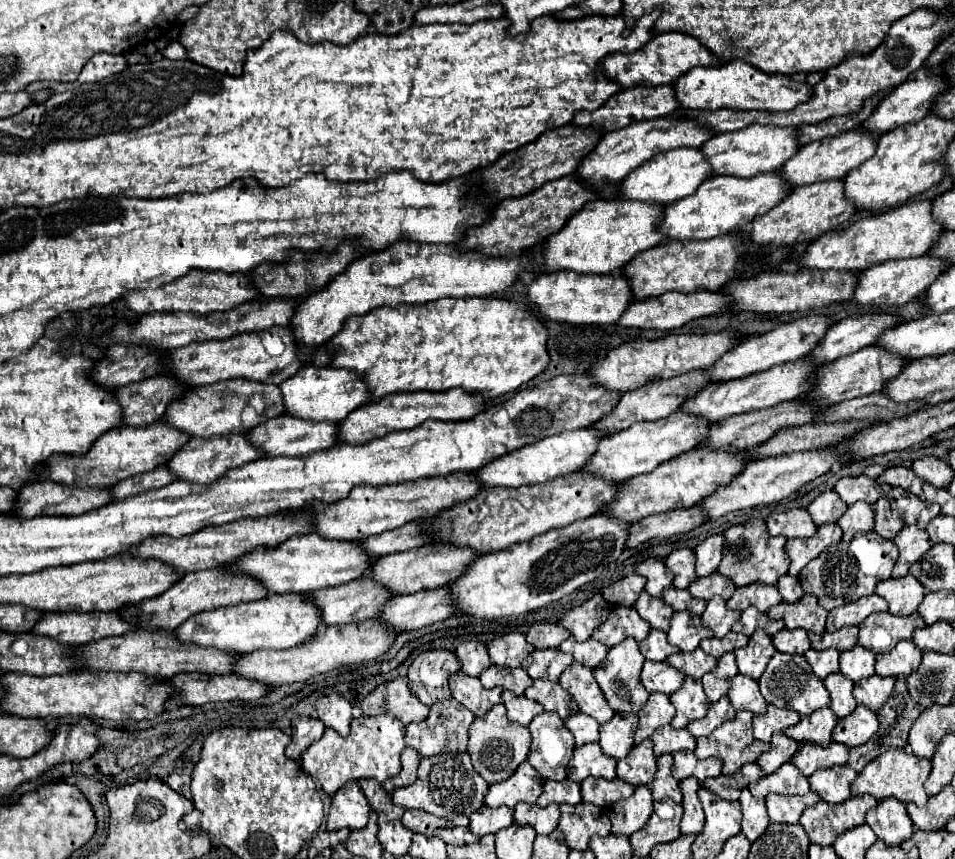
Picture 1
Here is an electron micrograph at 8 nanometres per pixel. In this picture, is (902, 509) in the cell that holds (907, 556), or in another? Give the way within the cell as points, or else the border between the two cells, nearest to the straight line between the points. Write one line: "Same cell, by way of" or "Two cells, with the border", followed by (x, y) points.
Two cells, with the border (894, 540), (895, 537), (905, 527), (908, 527), (909, 525), (916, 525), (917, 527), (926, 530)

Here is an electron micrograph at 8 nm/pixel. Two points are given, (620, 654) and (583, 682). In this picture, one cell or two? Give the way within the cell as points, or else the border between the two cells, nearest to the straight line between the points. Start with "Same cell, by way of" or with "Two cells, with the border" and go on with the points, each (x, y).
Two cells, with the border (593, 669), (593, 677), (599, 684), (605, 696), (605, 701), (608, 702), (609, 707), (616, 714)

